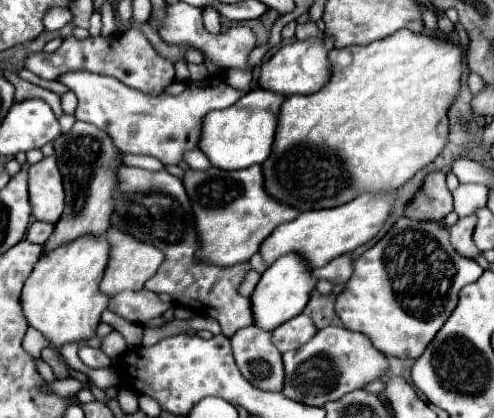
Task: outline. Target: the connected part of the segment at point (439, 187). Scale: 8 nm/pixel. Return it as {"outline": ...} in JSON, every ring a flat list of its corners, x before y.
{"outline":[[443,172,427,174,415,198,405,206,405,214,411,220,443,220,451,210,453,198,445,186]]}

